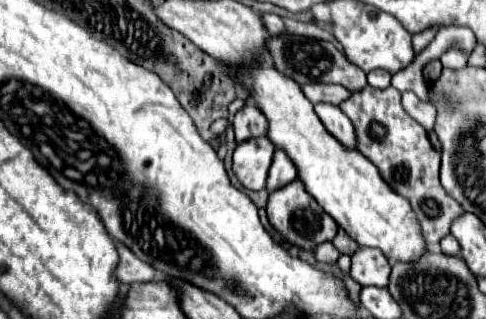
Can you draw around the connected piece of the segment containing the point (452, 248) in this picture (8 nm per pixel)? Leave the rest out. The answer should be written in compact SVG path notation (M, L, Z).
M447 235L447 237L441 241L441 251L443 251L445 255L457 257L457 255L459 255L459 243L457 243L457 239L453 239L453 235Z

